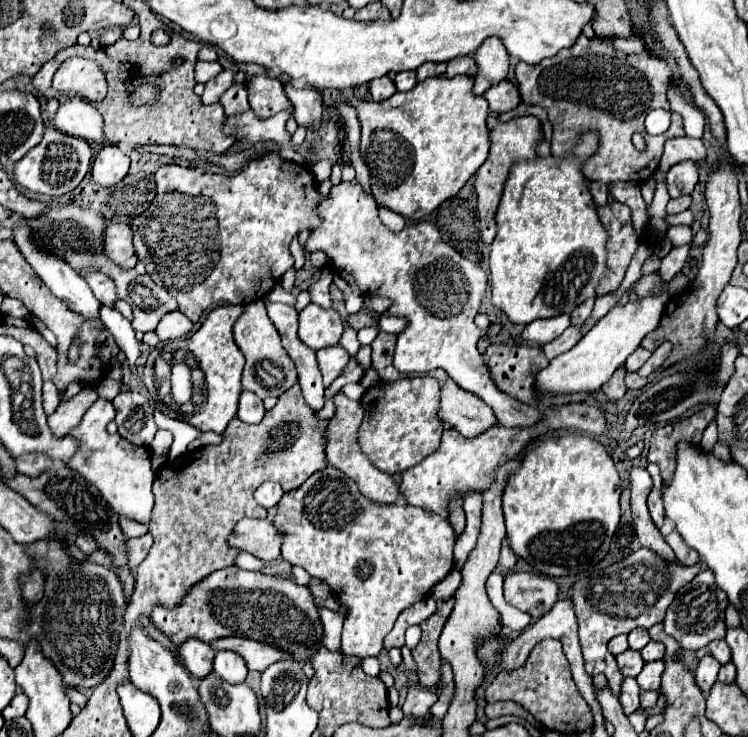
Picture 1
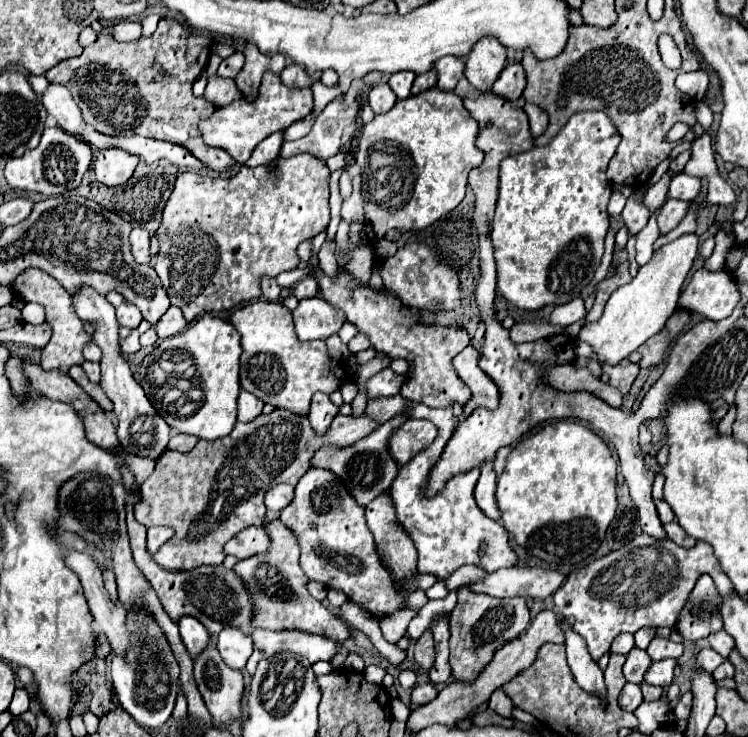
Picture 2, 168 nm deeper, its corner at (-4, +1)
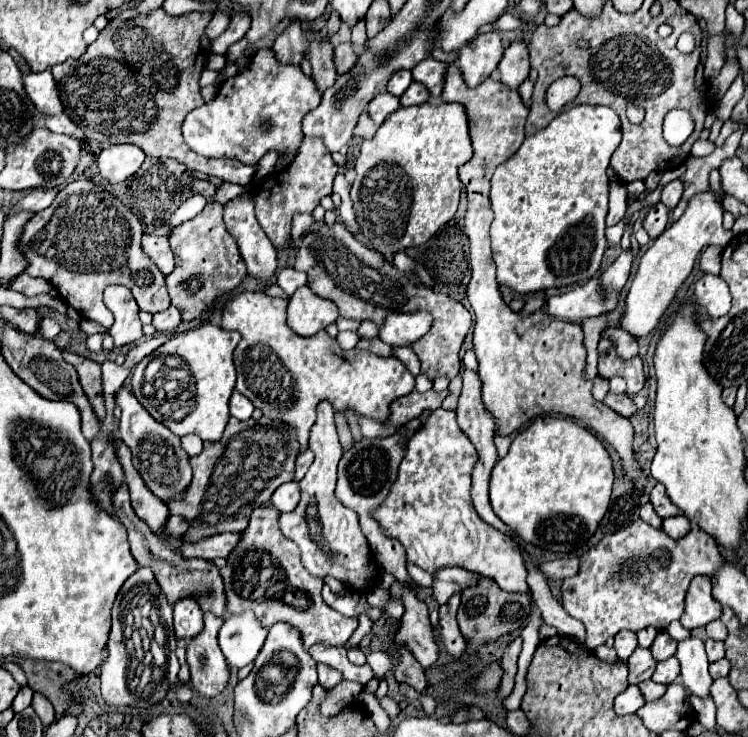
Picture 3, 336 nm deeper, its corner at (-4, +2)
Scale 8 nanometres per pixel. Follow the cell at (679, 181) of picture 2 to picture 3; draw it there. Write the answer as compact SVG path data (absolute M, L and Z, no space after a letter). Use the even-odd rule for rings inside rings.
M680 179L670 181L670 183L666 183L666 185L662 187L662 191L660 191L660 201L662 201L668 209L674 209L674 207L678 205L680 197L682 197L682 191L684 191L684 185L682 185Z

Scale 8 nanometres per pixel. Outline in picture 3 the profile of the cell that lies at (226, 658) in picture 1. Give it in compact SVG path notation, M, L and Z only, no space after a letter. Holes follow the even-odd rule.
M252 611L226 617L218 641L228 665L242 669L248 663L252 663L260 653L266 635L268 629L260 625L260 621L256 619L256 615L252 615Z

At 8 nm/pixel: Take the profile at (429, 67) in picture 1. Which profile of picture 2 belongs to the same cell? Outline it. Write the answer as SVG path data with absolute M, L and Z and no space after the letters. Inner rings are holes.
M436 70L418 74L416 80L414 80L414 86L412 86L412 94L424 92L424 90L428 90L428 88L432 88L432 86L436 86Z

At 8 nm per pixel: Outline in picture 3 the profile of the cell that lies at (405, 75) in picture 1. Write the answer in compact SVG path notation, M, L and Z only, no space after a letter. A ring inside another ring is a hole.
M396 71L396 75L392 75L392 79L388 81L388 87L386 87L386 91L388 93L392 93L394 97L400 97L406 89L408 89L408 85L412 83L412 73L410 71Z

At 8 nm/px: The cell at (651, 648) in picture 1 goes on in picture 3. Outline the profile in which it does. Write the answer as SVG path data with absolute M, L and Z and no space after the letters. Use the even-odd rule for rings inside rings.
M660 631L650 647L652 655L656 661L664 661L664 659L670 659L674 653L676 653L676 641L666 633L666 631Z

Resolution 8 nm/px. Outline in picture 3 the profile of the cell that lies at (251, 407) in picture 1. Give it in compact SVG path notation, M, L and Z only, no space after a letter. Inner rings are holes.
M234 391L230 397L230 415L240 421L246 421L246 419L250 419L252 411L254 411L254 405L242 393Z

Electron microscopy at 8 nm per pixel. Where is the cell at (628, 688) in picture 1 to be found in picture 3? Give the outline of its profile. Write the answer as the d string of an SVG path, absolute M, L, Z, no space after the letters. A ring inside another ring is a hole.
M630 685L624 693L620 693L614 701L614 711L616 715L628 715L628 713L636 713L642 705L644 705L644 697L640 693L640 689L636 685Z

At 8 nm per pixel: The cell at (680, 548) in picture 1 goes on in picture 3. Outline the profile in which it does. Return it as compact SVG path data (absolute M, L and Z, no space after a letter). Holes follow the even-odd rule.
M680 515L680 517L668 517L668 519L664 519L662 531L668 537L672 537L672 539L680 539L680 537L684 537L690 531L690 525L692 525L690 519L684 517L684 515Z

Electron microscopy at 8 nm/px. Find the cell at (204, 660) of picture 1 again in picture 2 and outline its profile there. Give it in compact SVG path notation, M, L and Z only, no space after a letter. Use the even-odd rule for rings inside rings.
M184 616L180 622L178 622L178 628L180 628L180 636L182 636L182 642L186 644L188 648L188 654L192 656L192 660L204 652L204 648L208 646L208 638L210 634L206 632L206 628L192 616Z

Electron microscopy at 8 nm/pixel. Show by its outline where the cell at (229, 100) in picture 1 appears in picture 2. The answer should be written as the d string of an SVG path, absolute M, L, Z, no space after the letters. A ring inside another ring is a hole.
M214 76L214 78L208 78L208 86L206 86L206 92L204 92L204 98L220 108L224 104L230 104L230 102L236 102L242 98L240 90L236 88L236 82L230 80L230 78L220 78L220 76Z

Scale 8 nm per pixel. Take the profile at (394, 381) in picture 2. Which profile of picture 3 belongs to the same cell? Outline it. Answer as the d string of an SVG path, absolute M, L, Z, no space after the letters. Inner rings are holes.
M248 291L238 293L226 301L220 315L222 317L220 327L234 329L242 335L240 343L234 349L234 365L238 371L236 391L246 395L254 403L254 407L262 409L264 417L288 423L296 431L302 451L308 449L308 431L316 423L316 407L322 401L332 403L336 413L338 411L344 413L346 409L352 409L354 415L362 415L378 423L384 423L390 417L390 403L408 395L414 389L414 375L396 357L382 359L362 349L344 351L338 345L338 341L330 337L326 331L320 331L312 337L296 335L286 325L286 305L288 305L288 299L270 297L266 293L248 293Z

